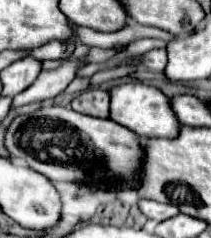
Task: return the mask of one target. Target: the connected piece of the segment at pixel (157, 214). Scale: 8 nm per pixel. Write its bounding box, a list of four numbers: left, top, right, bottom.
[139,201,179,221]

